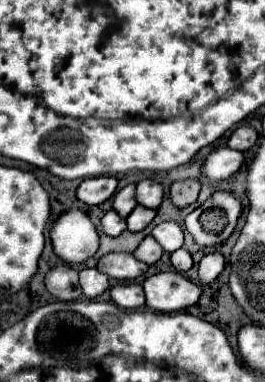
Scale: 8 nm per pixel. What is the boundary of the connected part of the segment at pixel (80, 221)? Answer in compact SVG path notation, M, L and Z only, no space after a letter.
M75 207L57 217L49 237L53 251L67 263L83 263L99 249L99 235L93 221L85 211Z

